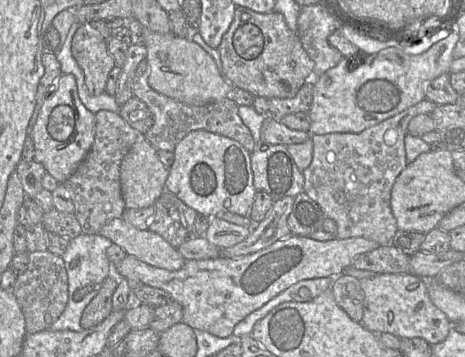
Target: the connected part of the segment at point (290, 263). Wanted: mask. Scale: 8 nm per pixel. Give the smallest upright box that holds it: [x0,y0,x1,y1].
[115,234,380,338]

